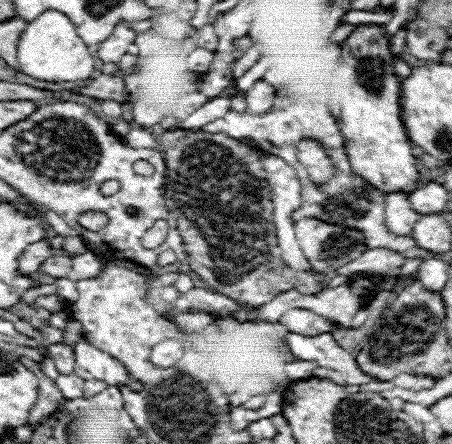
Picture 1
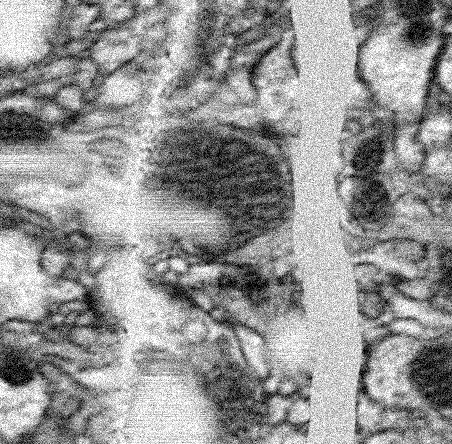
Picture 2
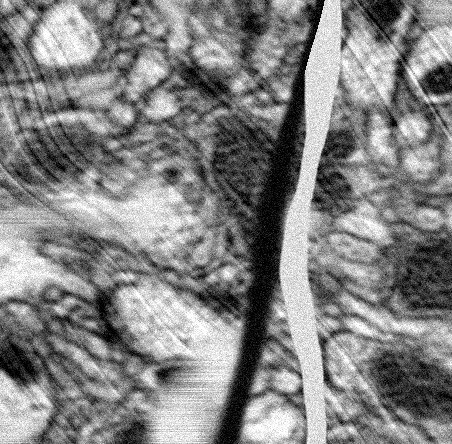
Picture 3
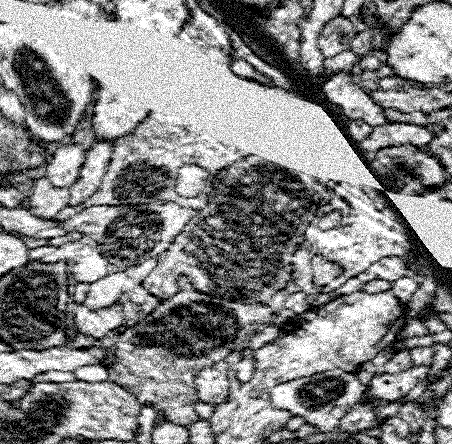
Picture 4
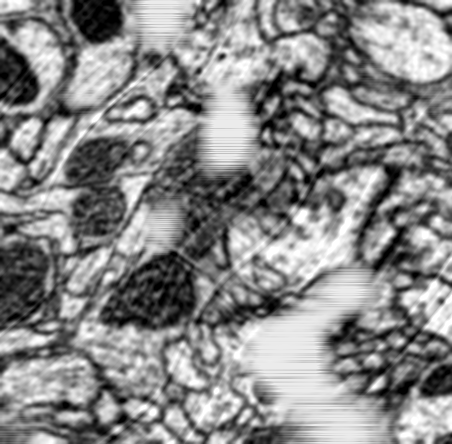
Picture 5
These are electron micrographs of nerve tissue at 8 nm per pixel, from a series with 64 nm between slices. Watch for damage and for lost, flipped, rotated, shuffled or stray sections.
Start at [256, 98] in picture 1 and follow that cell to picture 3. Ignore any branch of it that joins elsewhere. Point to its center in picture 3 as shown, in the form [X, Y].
[285, 93]

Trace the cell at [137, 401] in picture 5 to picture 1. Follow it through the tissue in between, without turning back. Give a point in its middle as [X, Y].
[263, 428]

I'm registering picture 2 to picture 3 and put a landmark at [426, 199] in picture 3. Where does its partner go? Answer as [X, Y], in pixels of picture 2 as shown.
[451, 191]

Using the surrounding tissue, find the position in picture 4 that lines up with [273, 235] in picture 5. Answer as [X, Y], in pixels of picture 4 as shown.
[331, 230]

